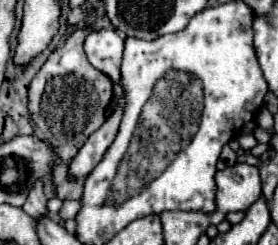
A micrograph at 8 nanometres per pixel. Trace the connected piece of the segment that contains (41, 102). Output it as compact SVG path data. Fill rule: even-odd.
M76 29L74 37L68 37L62 47L52 51L50 59L42 65L28 87L28 111L34 133L60 157L60 165L54 165L52 179L56 197L62 201L82 197L84 185L82 181L68 179L68 163L84 145L84 141L106 121L106 107L112 101L112 81L102 71L94 69L84 55L82 43L88 33L88 29Z

